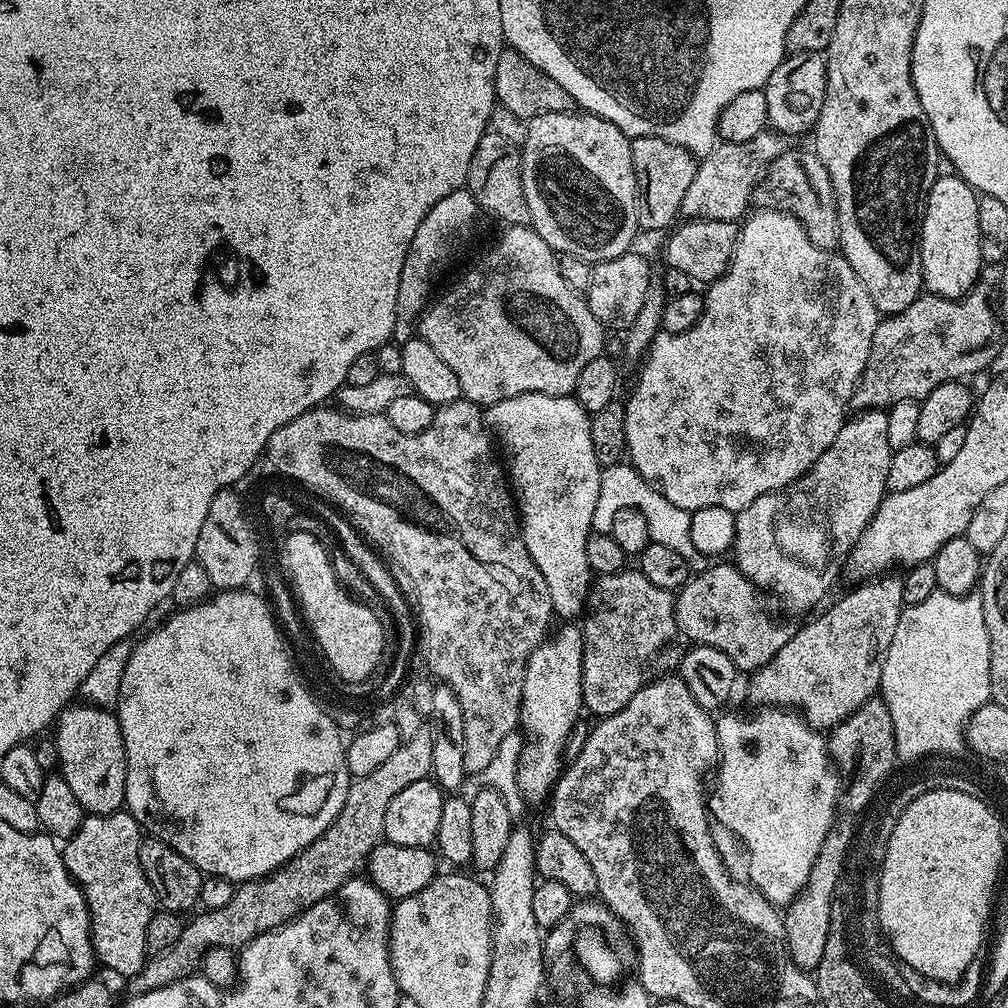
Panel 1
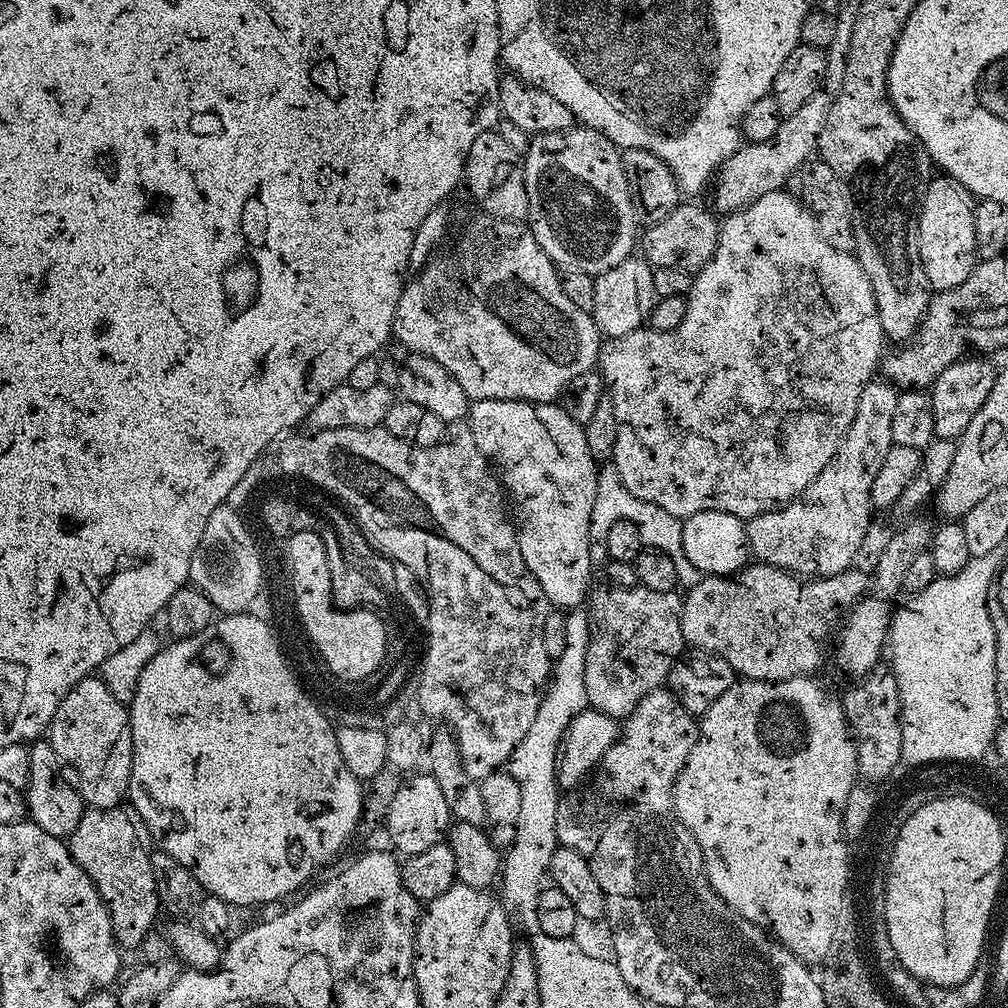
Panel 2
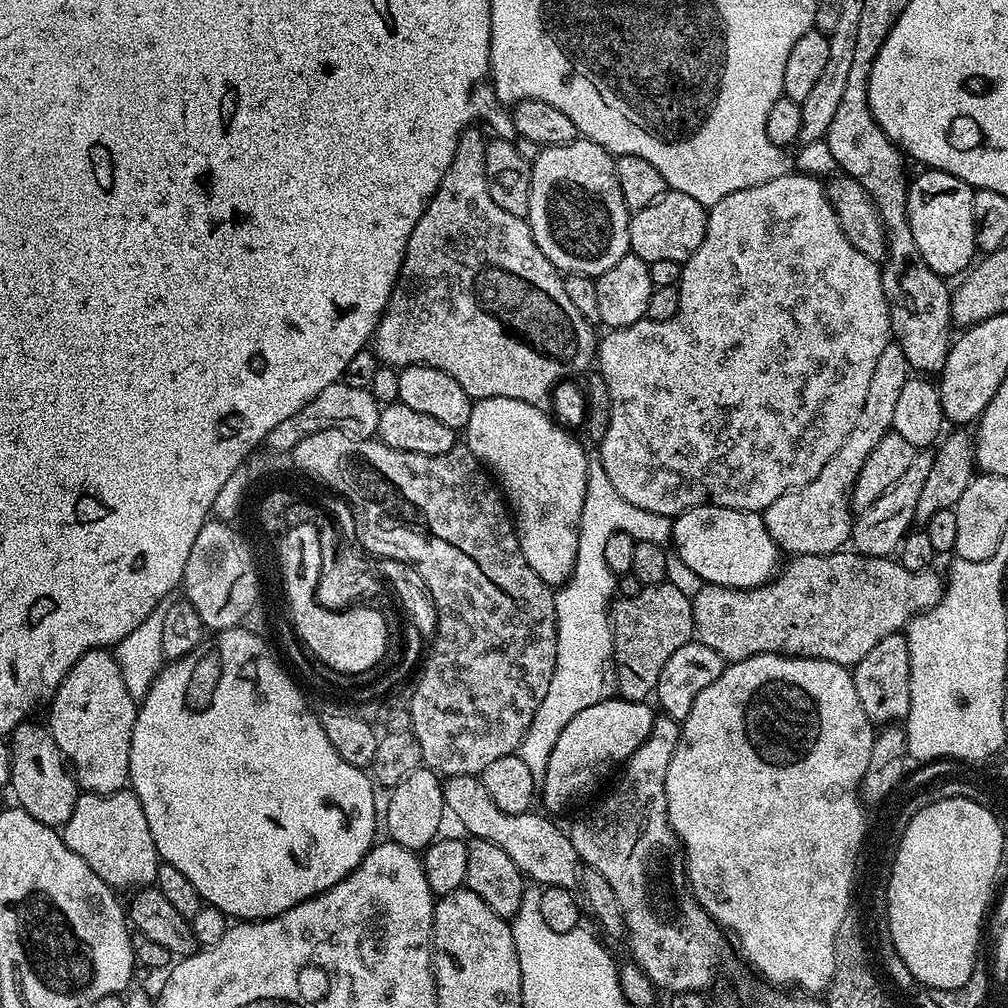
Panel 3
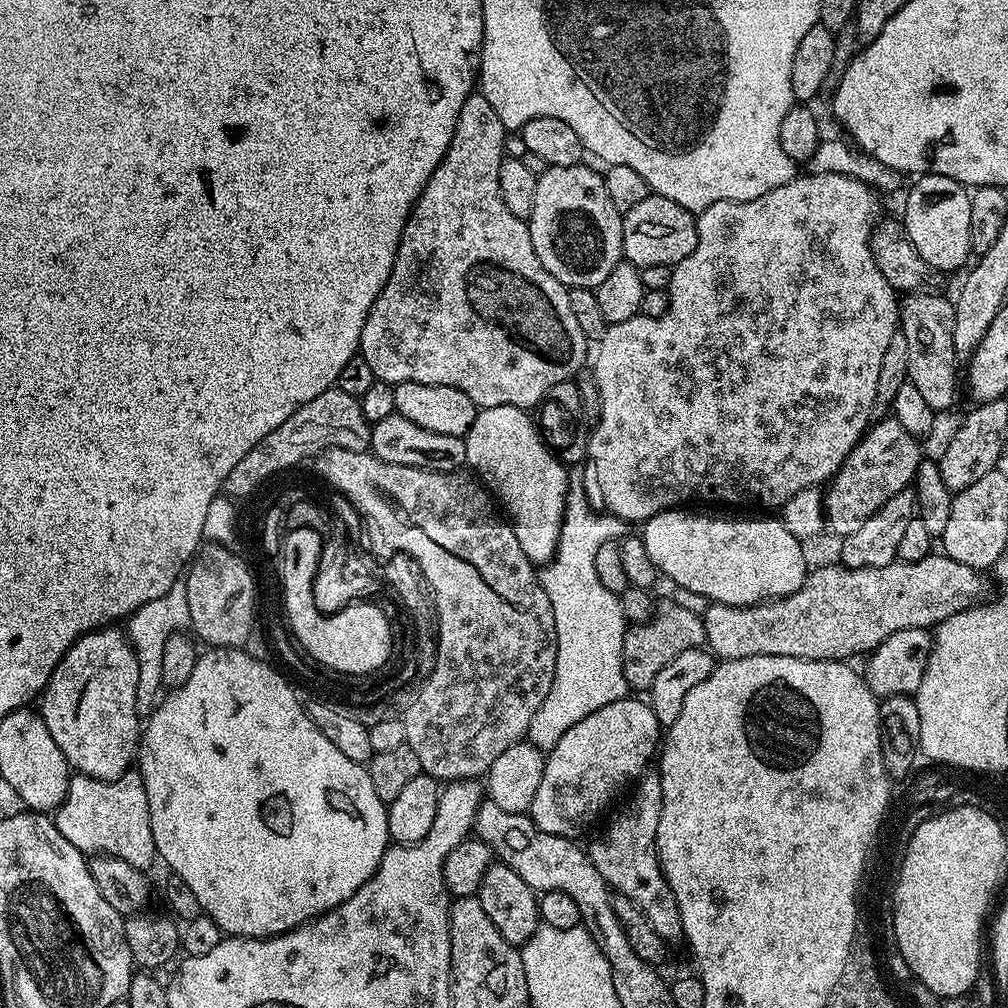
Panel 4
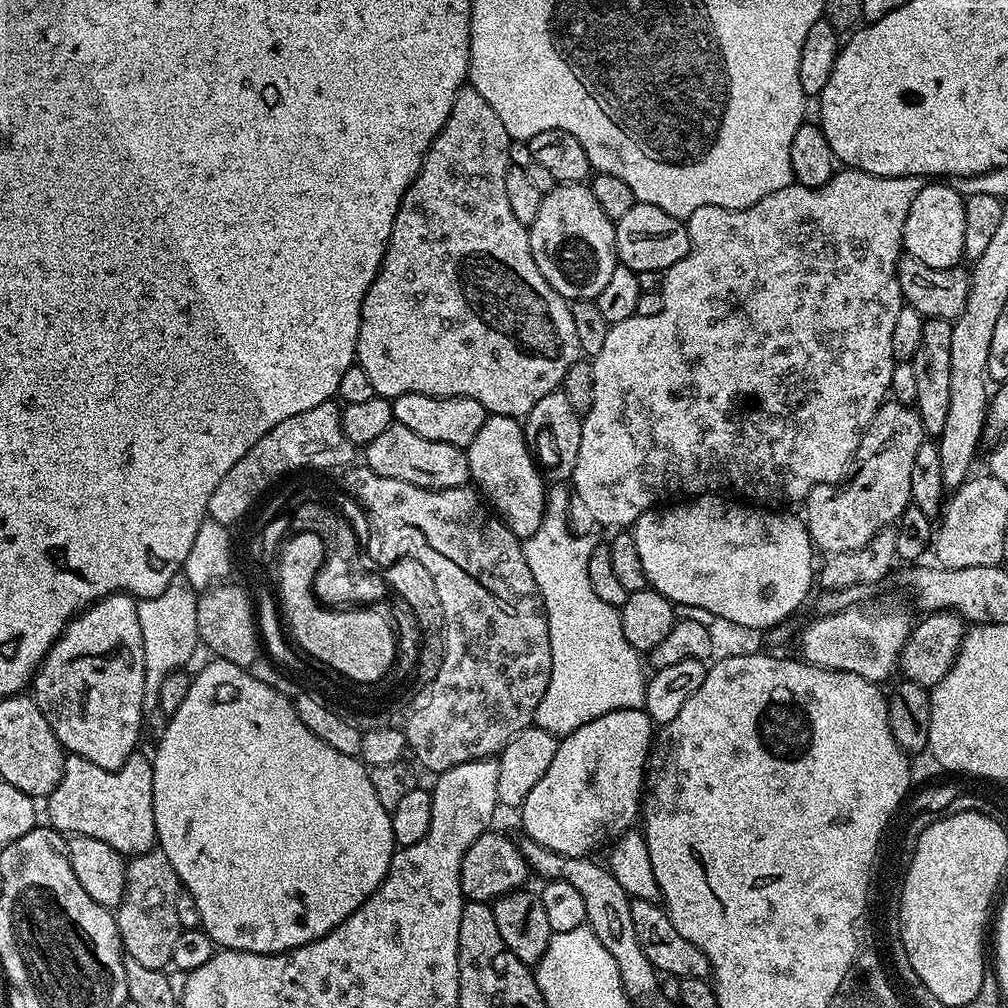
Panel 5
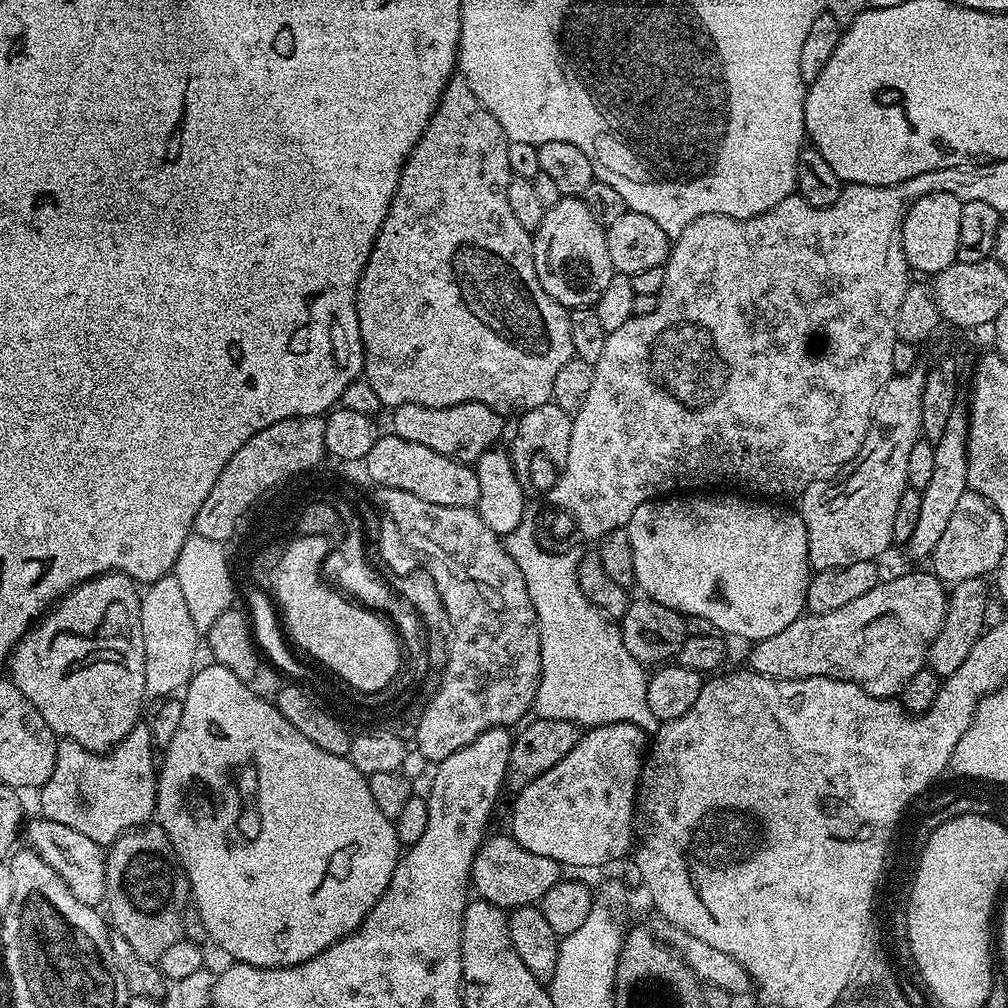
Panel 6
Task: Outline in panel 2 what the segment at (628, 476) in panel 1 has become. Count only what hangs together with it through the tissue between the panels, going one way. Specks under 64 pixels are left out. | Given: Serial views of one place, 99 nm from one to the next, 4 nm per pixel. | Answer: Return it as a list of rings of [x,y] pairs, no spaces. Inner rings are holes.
[[[611,462],[605,463],[597,471],[596,477],[598,478],[598,490],[594,498],[594,510],[592,511],[592,521],[590,522],[593,561],[600,562],[605,559],[604,539],[610,530],[610,526],[614,526],[614,522],[629,520],[637,524],[642,530],[648,530],[648,528],[668,528],[668,536],[672,539],[670,551],[674,558],[674,570],[680,572],[680,584],[685,589],[698,586],[702,574],[698,570],[698,566],[694,566],[694,562],[690,562],[690,558],[686,558],[686,549],[682,547],[681,517],[669,514],[667,510],[662,510],[662,506],[654,506],[654,502],[642,502],[642,498],[634,498],[634,494],[630,494],[630,490],[626,490],[626,486],[622,484],[622,478],[618,474],[618,470]]]

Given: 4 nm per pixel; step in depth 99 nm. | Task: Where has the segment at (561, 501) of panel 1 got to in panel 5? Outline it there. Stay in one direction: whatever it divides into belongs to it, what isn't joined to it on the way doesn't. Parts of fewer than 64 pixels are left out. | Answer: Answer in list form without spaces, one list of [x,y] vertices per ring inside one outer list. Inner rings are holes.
[[[489,415],[466,451],[471,479],[477,480],[479,491],[490,501],[495,515],[507,523],[515,536],[527,538],[534,535],[544,521],[546,484],[544,488],[541,465],[524,438],[521,421],[514,416]]]

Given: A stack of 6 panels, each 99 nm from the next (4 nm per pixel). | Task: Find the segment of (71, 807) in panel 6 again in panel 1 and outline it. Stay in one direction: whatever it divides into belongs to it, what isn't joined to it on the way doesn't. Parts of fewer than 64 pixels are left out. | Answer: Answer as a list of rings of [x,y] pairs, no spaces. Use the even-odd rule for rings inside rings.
[[[121,810],[105,816],[85,815],[82,826],[63,845],[64,865],[84,891],[92,919],[92,950],[97,961],[112,972],[131,978],[150,959],[146,926],[158,911],[158,901],[140,865],[142,829],[131,812]]]

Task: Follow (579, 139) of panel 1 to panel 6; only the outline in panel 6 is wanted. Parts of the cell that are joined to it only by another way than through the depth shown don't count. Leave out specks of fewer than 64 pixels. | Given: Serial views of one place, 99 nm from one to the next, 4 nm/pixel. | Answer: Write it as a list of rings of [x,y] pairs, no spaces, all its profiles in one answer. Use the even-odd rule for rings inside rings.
[[[560,196],[557,204],[549,203],[544,210],[542,226],[532,238],[532,249],[534,250],[534,270],[538,270],[538,282],[542,282],[542,290],[550,294],[566,309],[591,308],[596,299],[610,286],[610,278],[614,274],[610,262],[610,250],[608,249],[608,234],[604,227],[586,210],[586,202],[579,196]]]

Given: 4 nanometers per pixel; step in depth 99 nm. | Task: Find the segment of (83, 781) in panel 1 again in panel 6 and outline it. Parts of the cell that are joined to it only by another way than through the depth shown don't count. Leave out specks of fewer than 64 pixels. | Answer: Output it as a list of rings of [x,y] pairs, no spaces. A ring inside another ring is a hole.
[[[107,572],[101,576],[95,576],[86,582],[82,582],[77,588],[72,588],[66,595],[61,596],[29,628],[24,637],[12,649],[10,657],[10,669],[12,668],[10,679],[12,684],[18,686],[18,690],[22,690],[22,694],[26,694],[26,698],[30,698],[30,702],[34,702],[34,710],[38,710],[38,714],[42,714],[42,718],[46,718],[46,726],[50,726],[50,730],[60,740],[78,742],[78,746],[82,746],[91,752],[109,752],[115,744],[122,742],[122,738],[126,738],[126,734],[130,734],[130,730],[134,730],[136,724],[141,723],[140,711],[144,708],[144,700],[146,701],[146,650],[142,642],[140,598],[141,593],[138,591],[137,581],[131,580],[126,574]]]

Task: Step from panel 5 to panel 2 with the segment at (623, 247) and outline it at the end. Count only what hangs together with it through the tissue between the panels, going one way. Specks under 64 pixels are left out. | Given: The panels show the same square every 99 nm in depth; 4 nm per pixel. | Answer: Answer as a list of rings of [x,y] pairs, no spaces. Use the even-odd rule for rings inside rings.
[[[681,202],[661,220],[649,223],[648,233],[645,236],[643,233],[642,236],[643,259],[647,260],[653,268],[674,266],[690,273],[695,273],[706,262],[710,262],[718,246],[721,221],[707,207],[705,208],[700,204]]]

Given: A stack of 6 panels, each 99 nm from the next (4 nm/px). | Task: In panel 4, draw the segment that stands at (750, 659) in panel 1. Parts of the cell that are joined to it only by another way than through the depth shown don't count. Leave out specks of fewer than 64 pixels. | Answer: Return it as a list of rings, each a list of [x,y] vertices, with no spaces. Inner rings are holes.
[[[933,554],[922,558],[918,562],[897,562],[877,568],[845,568],[839,562],[824,564],[821,568],[813,567],[809,571],[808,577],[802,582],[802,586],[798,586],[798,590],[794,590],[794,594],[789,596],[780,596],[776,600],[765,600],[762,604],[747,604],[745,608],[730,606],[729,604],[709,603],[708,609],[702,614],[704,618],[704,639],[707,647],[720,660],[737,660],[738,658],[750,658],[751,656],[785,656],[786,658],[802,658],[803,660],[842,660],[848,662],[853,659],[851,656],[862,655],[861,657],[863,657],[865,654],[871,654],[878,645],[886,642],[886,638],[890,638],[890,634],[898,634],[898,630],[914,630],[915,628],[932,630],[946,618],[981,603],[985,596],[984,580],[980,576],[983,575],[977,569],[962,566],[962,562],[954,562],[954,558],[943,554]]]

